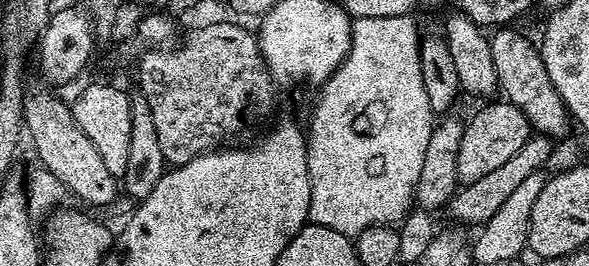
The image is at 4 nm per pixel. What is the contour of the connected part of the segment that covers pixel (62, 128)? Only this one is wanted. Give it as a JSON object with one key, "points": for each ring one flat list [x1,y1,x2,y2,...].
{"points":[[28,88,23,95,23,124,26,132,31,132,35,153,39,156,38,164,55,175,70,196,72,193,80,197,87,205,110,206,117,197,117,178,109,171,109,167,105,167,105,159,101,159,97,147,89,143,89,135,77,127,70,104,55,94,58,92,42,88]]}

